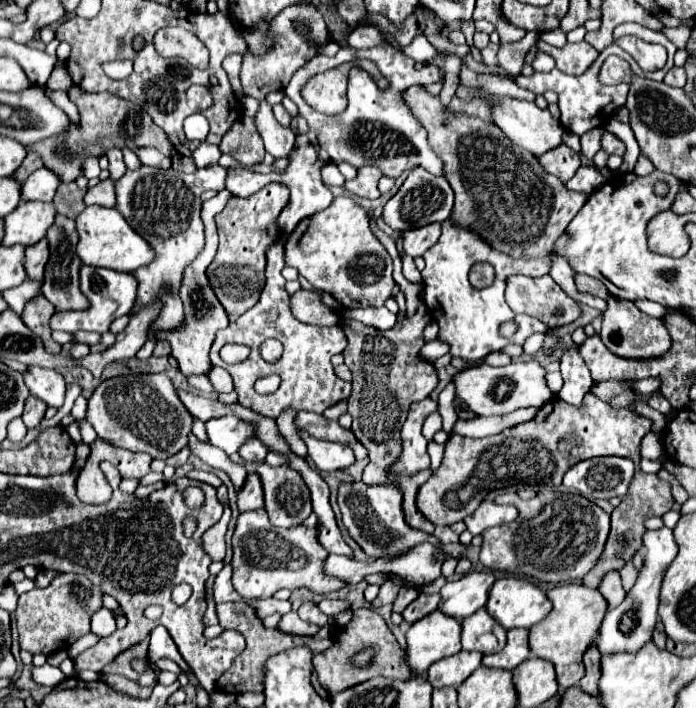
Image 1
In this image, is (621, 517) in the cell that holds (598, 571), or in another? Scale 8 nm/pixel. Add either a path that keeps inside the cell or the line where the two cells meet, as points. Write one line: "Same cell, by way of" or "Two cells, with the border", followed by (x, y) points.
Same cell, by way of (612, 545)

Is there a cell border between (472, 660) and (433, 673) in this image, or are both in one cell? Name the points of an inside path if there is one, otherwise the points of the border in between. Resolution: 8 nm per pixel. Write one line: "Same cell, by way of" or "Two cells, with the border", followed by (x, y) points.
Same cell, by way of (453, 674)

